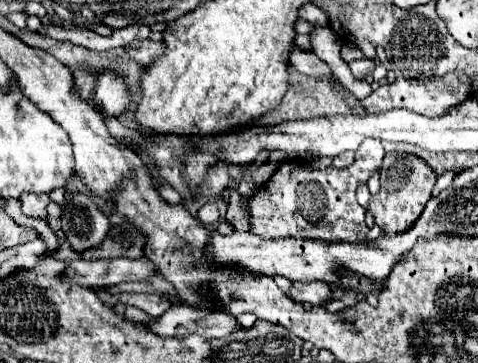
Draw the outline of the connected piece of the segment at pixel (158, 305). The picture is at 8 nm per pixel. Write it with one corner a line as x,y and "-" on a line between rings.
97,289
99,297
109,303
109,305
115,305
115,303
125,303
125,305
135,305
139,309
143,309
145,313
153,315
153,317
159,317
161,313
165,313
169,307
169,301
165,301
165,297
161,295
153,295
153,293
139,293
139,295
121,295
121,297
109,297
107,293
103,293
103,289

